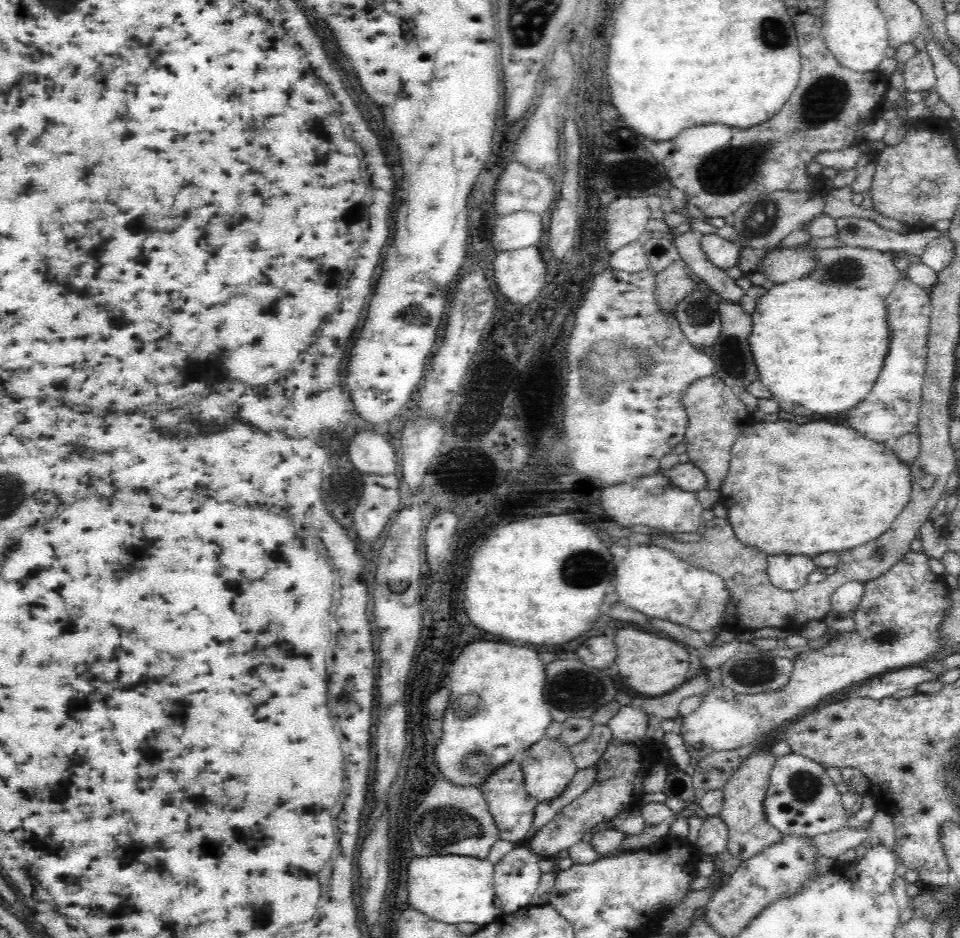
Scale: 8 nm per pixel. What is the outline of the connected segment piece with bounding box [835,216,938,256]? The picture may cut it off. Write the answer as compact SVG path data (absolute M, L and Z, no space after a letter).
M848 217L835 220L840 234L838 238L848 244L856 247L876 249L885 253L908 252L910 255L922 256L927 244L938 234L936 229L921 229L914 232L908 230L900 232L880 226L873 218Z

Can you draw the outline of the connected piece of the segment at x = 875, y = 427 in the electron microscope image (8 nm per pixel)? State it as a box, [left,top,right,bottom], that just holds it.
[848,278,931,441]

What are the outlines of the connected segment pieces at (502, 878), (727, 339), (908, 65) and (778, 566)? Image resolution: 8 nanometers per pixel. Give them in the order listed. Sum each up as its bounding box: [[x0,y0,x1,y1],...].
[[495,848,542,913],[711,300,760,394],[903,48,937,92],[767,552,815,588]]

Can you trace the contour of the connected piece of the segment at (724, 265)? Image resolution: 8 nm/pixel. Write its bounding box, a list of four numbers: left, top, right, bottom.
[701,233,742,270]

